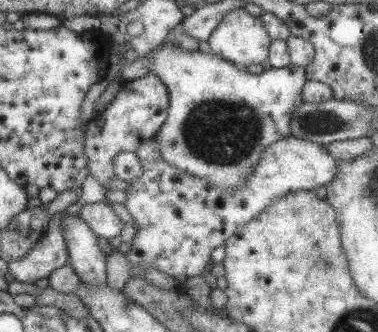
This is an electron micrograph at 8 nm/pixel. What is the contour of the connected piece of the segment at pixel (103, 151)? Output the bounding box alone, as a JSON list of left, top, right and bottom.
[83,73,168,190]

